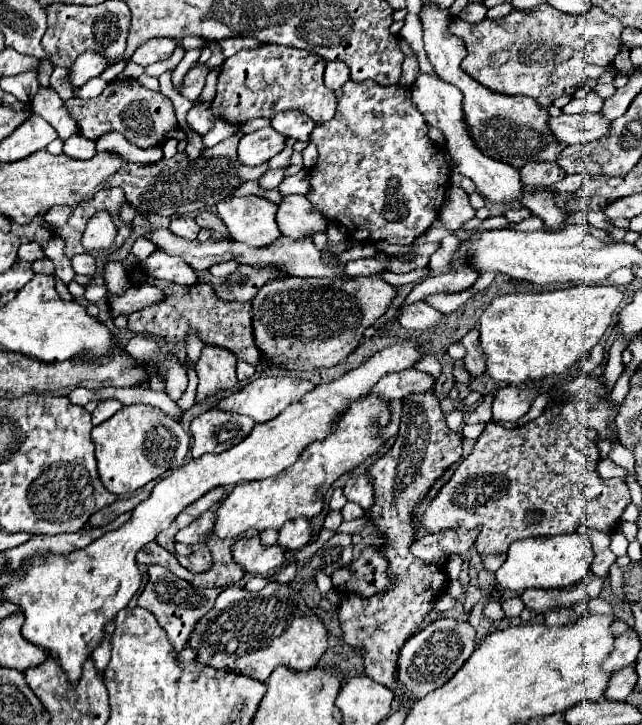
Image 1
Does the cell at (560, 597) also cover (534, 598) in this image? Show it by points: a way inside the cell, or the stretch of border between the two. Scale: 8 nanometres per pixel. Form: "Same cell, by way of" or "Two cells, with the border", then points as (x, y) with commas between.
Same cell, by way of (547, 599)

